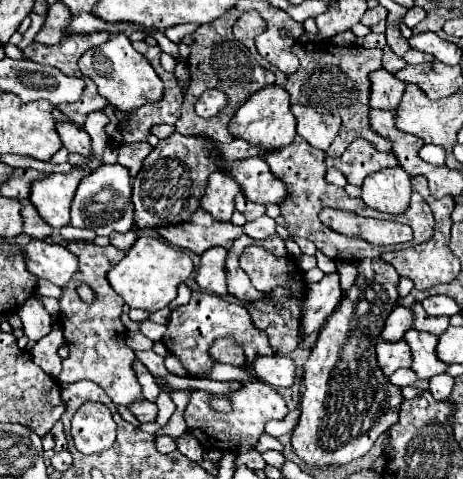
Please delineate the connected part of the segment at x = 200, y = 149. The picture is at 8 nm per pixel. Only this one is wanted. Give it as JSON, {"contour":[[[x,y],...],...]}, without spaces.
{"contour":[[[174,132],[166,140],[160,140],[158,146],[146,156],[142,170],[132,182],[136,228],[156,230],[168,224],[182,224],[190,220],[190,216],[200,208],[208,178],[218,170],[220,160],[246,160],[258,154],[258,148],[254,148],[254,144],[246,144],[244,140],[218,144],[206,136],[182,136],[178,132]]]}

